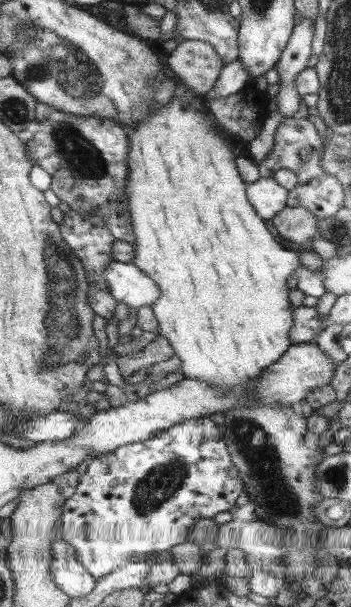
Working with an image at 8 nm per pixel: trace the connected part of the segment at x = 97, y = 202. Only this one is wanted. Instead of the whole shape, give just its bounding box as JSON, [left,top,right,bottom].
[26,110,135,244]

